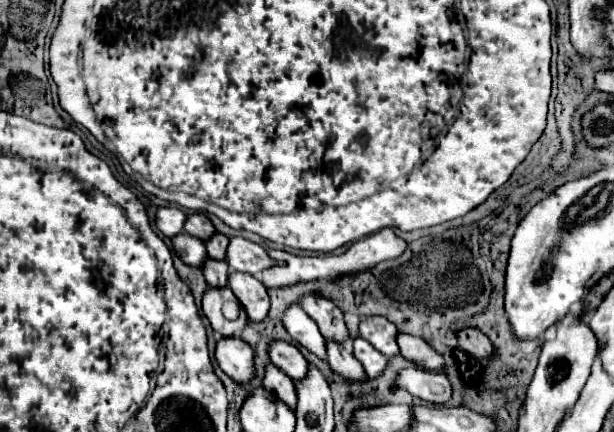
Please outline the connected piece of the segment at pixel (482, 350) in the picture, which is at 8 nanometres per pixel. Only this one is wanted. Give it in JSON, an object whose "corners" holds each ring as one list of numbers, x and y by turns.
{"corners":[[476,327,458,331,458,343,460,343,462,351,466,351,468,355,478,357,478,359,490,359,496,355,496,347,492,345,492,341]]}

